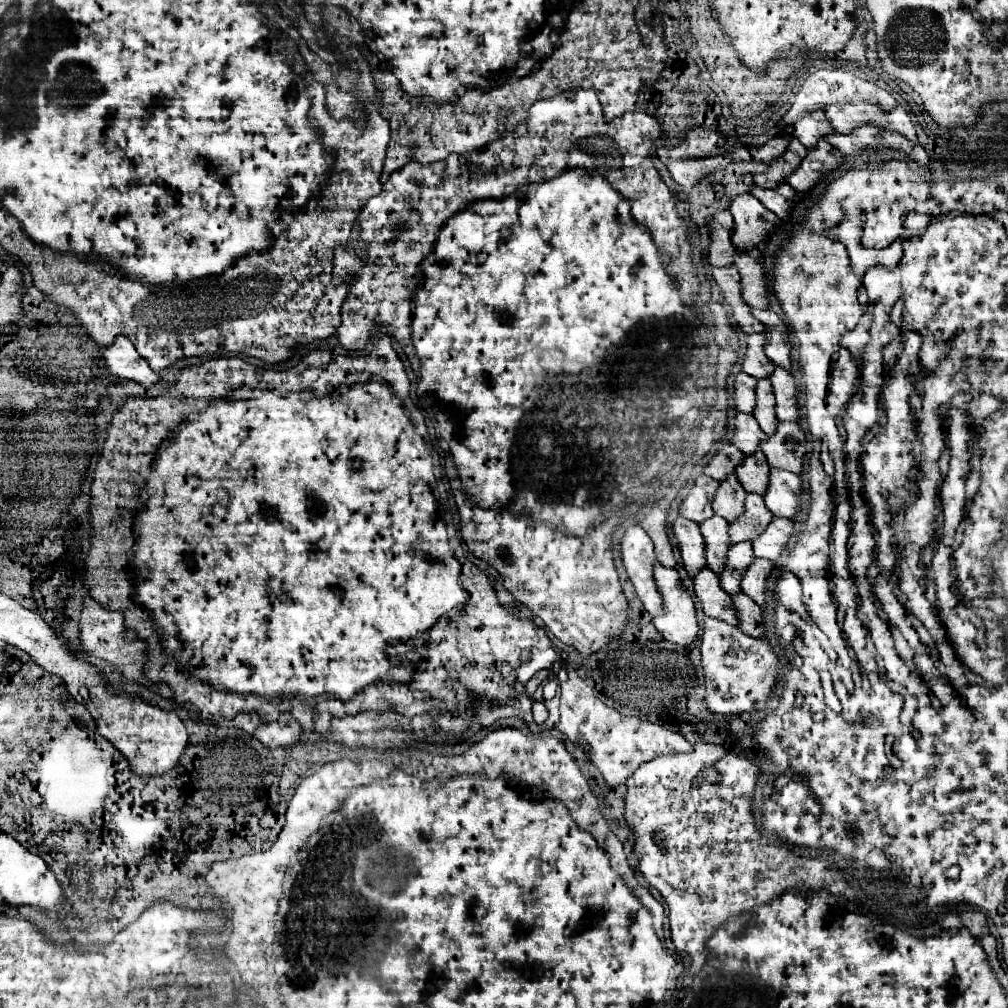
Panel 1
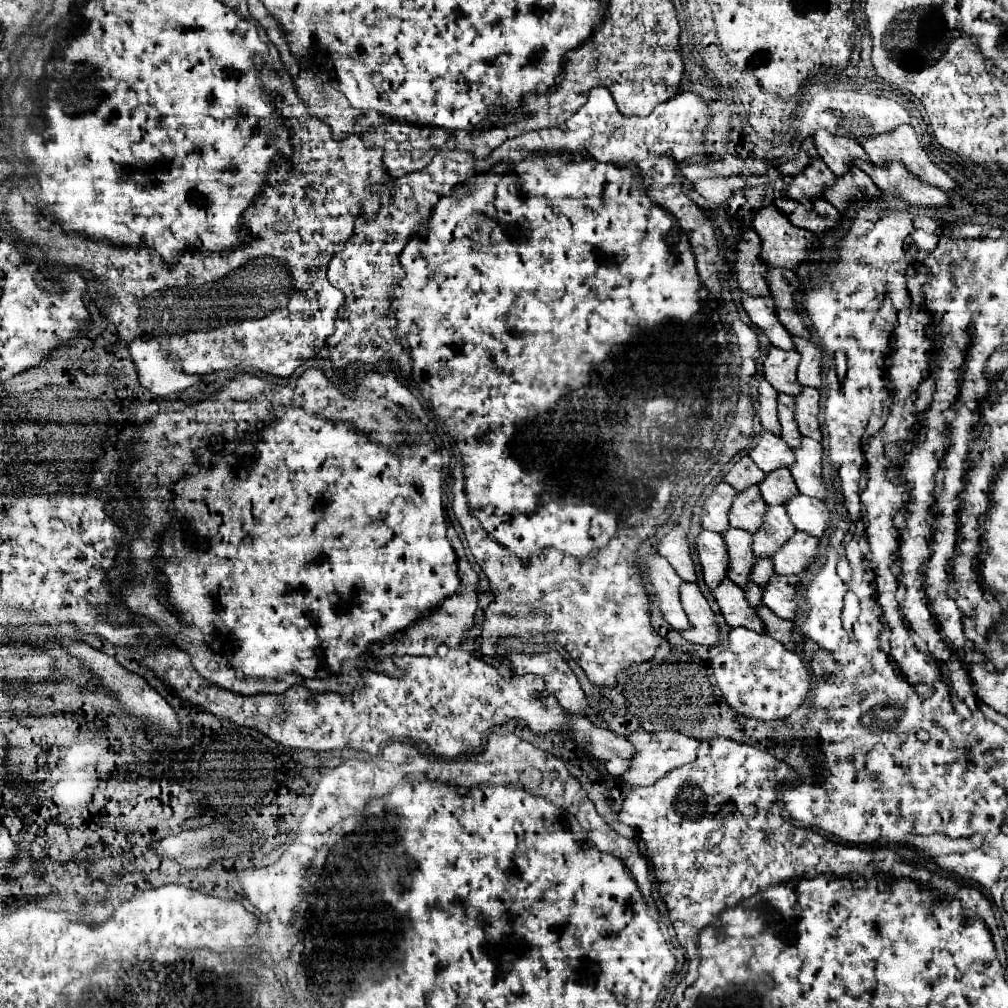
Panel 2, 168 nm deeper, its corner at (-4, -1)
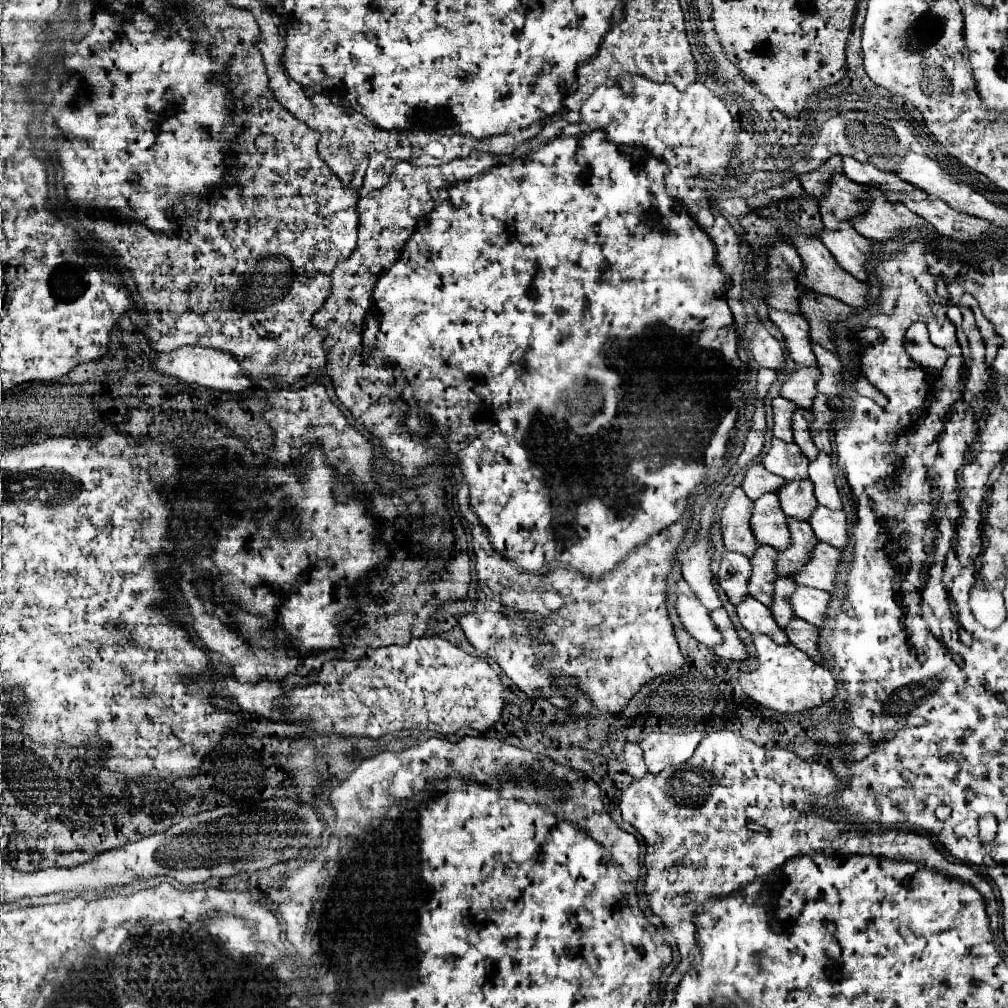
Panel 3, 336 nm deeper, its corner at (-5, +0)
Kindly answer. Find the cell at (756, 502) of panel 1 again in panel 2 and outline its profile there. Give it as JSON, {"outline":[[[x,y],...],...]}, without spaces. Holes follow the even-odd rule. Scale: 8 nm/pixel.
{"outline":[[[783,505],[767,507],[763,515],[763,527],[753,533],[753,553],[759,557],[771,557],[789,537],[795,533]]]}

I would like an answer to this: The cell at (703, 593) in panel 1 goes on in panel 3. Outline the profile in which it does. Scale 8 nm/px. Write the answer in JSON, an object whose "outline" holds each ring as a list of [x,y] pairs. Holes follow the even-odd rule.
{"outline":[[[746,598],[736,606],[736,612],[748,632],[760,632],[770,636],[778,644],[790,644],[790,640],[784,636],[784,630],[776,624],[776,620],[772,620],[772,612],[768,612],[768,606],[760,604],[758,600]]]}

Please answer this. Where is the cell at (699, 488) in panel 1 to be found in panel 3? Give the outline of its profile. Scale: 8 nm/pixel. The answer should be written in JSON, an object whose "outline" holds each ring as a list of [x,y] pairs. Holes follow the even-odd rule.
{"outline":[[[736,488],[720,514],[720,528],[726,548],[744,556],[752,556],[758,544],[754,540],[752,528],[748,526],[748,518],[752,516],[752,504],[754,502],[744,494],[744,490]]]}

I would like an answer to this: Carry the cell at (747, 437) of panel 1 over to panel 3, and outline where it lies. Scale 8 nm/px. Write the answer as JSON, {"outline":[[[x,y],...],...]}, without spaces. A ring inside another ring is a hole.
{"outline":[[[778,438],[772,440],[770,452],[762,460],[764,468],[786,480],[806,480],[808,478],[808,458],[800,452],[796,444],[786,444]]]}

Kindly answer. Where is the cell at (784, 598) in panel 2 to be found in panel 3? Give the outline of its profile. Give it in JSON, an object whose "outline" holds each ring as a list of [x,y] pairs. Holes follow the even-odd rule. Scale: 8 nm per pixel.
{"outline":[[[798,586],[796,592],[790,598],[790,604],[794,608],[794,614],[818,628],[824,626],[824,620],[828,616],[828,606],[830,606],[832,596],[824,590],[808,588],[808,586]]]}

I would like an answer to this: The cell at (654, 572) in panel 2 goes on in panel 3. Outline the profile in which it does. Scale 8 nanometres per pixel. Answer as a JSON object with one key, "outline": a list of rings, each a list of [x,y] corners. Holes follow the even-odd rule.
{"outline":[[[684,580],[678,582],[678,616],[690,636],[694,636],[698,642],[706,644],[710,650],[714,650],[716,644],[722,644],[724,638],[720,636],[720,630],[716,624],[712,624],[710,612],[700,604],[698,596],[688,588]]]}

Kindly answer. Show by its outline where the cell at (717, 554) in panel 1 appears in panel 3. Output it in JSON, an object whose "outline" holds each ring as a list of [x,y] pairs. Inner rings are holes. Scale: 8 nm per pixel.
{"outline":[[[760,544],[756,554],[750,558],[752,578],[750,578],[750,596],[754,596],[762,604],[772,604],[772,580],[776,580],[778,572],[772,568],[772,560],[776,560],[776,550]]]}

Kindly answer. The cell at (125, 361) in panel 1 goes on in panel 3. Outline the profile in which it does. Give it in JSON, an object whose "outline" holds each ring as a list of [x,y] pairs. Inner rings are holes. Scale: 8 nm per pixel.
{"outline":[[[184,346],[170,354],[156,354],[152,356],[152,364],[166,376],[178,378],[182,382],[196,382],[204,388],[220,390],[220,392],[242,392],[252,386],[248,374],[240,368],[236,356],[230,352],[220,352],[214,348],[202,348],[202,346]]]}

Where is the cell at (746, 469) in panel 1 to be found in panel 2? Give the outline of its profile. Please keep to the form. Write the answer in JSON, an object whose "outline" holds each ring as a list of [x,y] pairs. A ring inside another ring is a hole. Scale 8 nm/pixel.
{"outline":[[[785,467],[767,473],[757,487],[767,505],[783,505],[791,495],[797,493],[797,485]]]}

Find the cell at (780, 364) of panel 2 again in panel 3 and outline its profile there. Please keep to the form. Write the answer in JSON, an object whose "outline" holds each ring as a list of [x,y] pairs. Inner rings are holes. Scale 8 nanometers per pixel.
{"outline":[[[798,368],[788,376],[782,386],[782,396],[798,404],[798,408],[812,408],[812,396],[816,396],[816,380],[820,378],[818,368]]]}

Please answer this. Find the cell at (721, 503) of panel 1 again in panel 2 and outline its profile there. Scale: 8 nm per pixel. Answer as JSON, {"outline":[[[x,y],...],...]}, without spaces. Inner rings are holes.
{"outline":[[[751,485],[751,487],[739,491],[729,509],[729,525],[755,533],[755,529],[759,529],[759,525],[763,523],[761,517],[765,513],[765,507],[767,505],[759,497],[757,485]]]}

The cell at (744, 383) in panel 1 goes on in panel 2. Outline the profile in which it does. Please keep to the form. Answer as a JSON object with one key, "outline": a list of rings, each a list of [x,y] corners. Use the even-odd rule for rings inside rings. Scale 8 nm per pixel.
{"outline":[[[761,379],[757,385],[757,413],[759,413],[759,423],[763,425],[765,431],[779,435],[779,421],[777,421],[777,391]]]}

